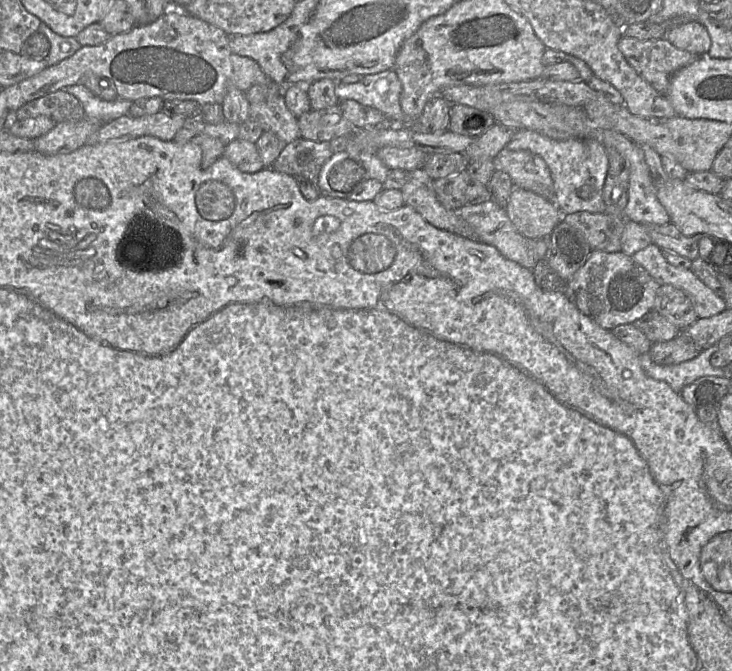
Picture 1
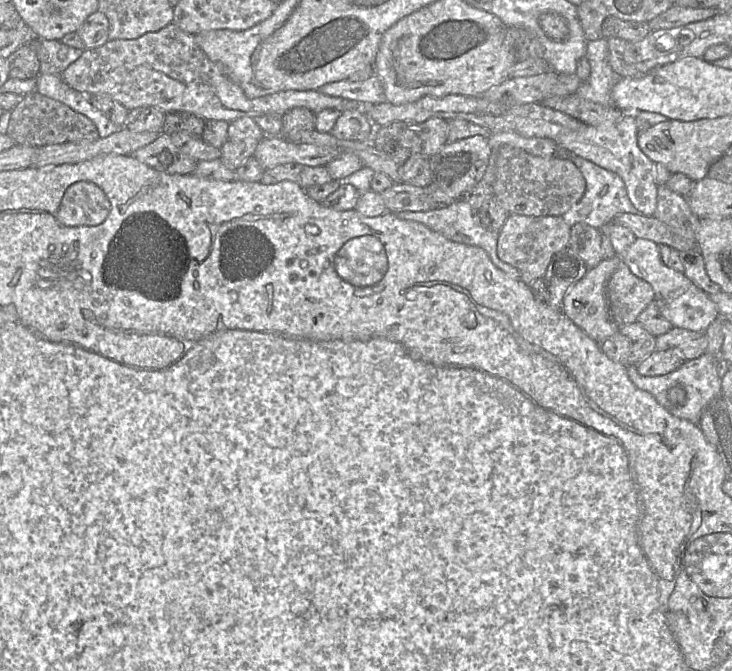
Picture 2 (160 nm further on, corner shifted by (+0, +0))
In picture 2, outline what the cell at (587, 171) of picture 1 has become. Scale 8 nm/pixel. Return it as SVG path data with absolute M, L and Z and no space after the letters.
M568 153L567 158L580 170L586 184L581 200L562 215L564 222L569 227L582 222L599 229L604 224L613 224L612 220L618 214L631 213L642 215L629 200L625 184L619 175L579 156Z

